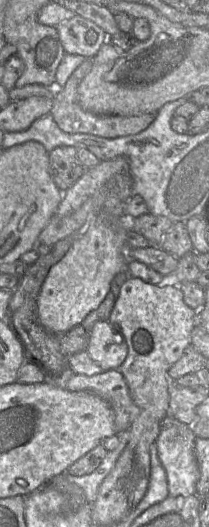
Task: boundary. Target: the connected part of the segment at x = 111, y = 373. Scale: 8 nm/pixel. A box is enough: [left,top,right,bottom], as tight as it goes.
[65,369,140,433]

